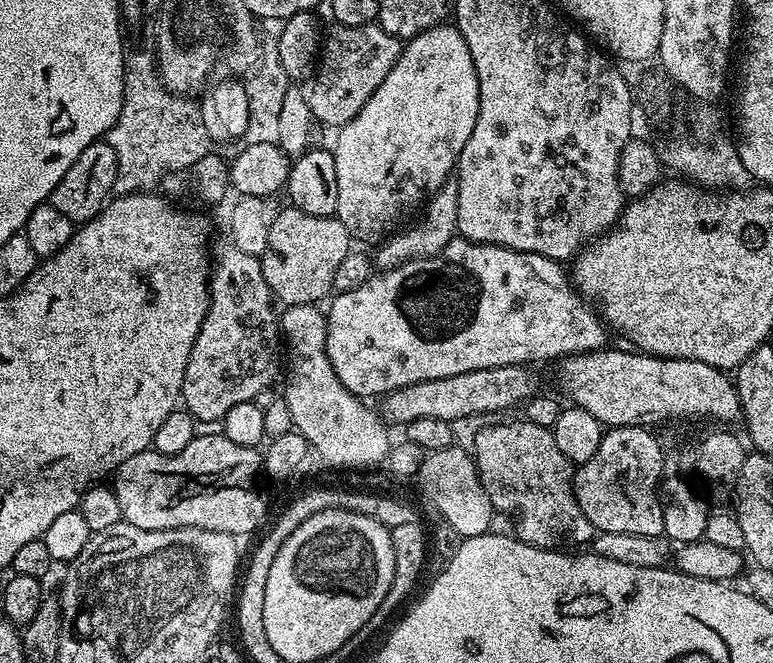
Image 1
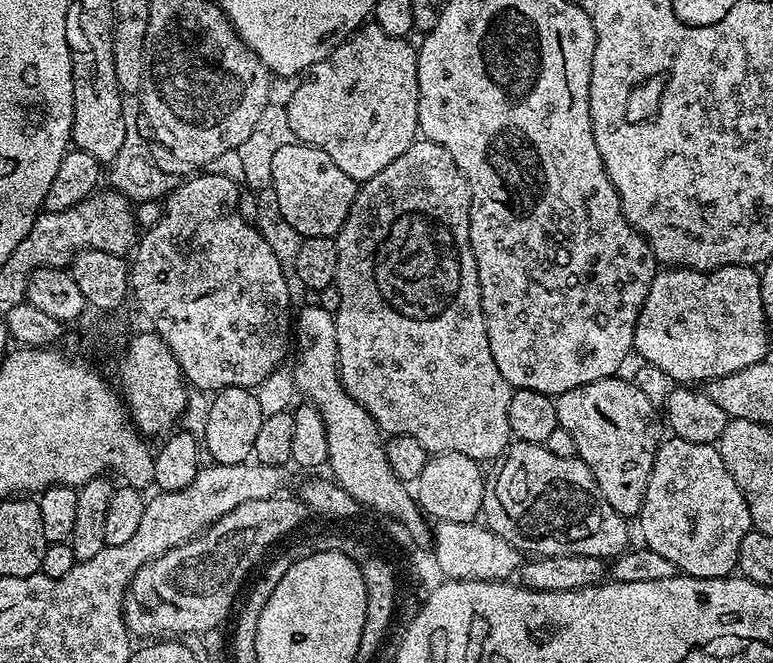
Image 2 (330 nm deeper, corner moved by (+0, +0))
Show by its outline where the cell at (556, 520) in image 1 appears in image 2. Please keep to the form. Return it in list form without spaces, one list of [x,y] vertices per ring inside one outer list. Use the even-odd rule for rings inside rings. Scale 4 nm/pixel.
[[[516,440],[491,468],[484,481],[482,520],[517,548],[529,548],[532,554],[569,552],[615,558],[629,547],[629,521],[602,498],[602,490],[583,460],[558,458],[545,445]]]

